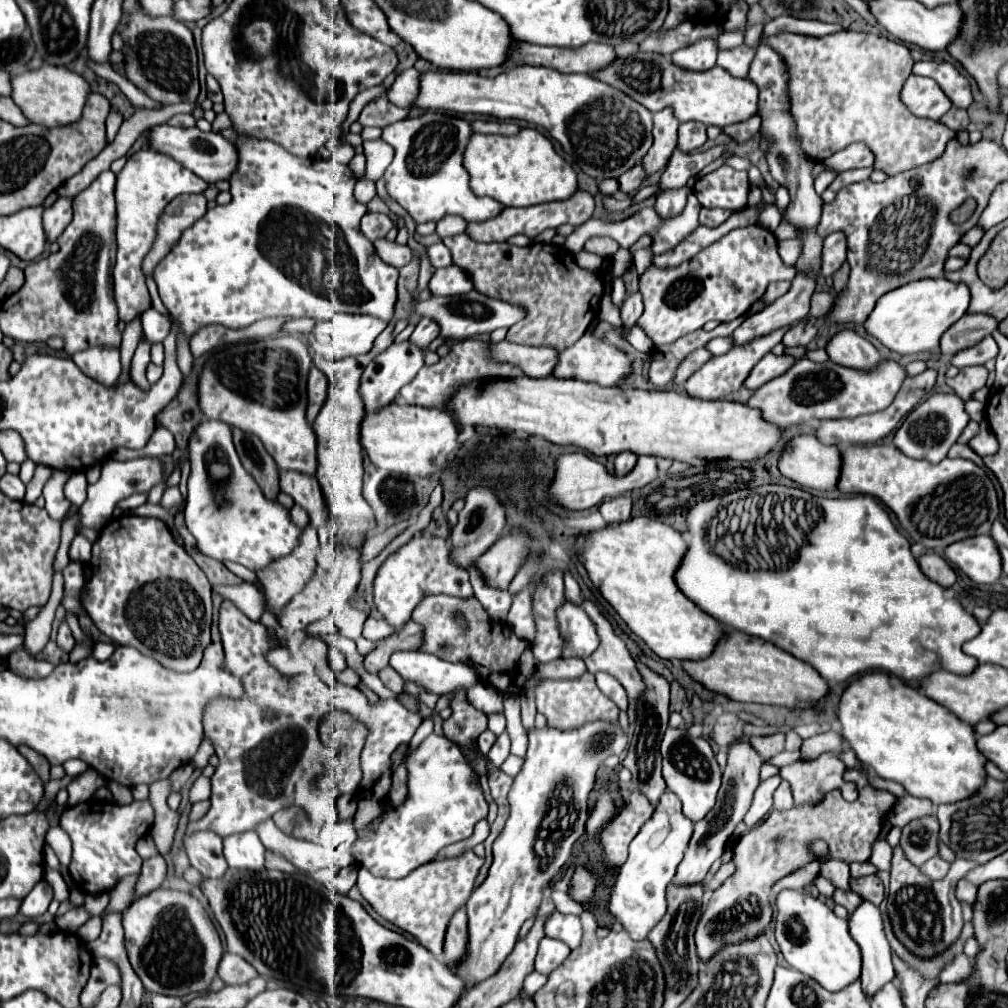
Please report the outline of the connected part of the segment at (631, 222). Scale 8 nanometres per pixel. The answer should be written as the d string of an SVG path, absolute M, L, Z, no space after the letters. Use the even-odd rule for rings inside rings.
M689 194L689 202L687 202L685 210L683 210L679 216L673 216L673 218L667 218L667 220L663 220L653 208L643 208L641 212L637 212L635 216L631 216L631 218L623 220L623 222L587 220L587 222L581 224L579 228L575 228L575 232L573 232L571 236L567 236L565 248L567 248L571 254L575 254L575 252L577 252L577 246L583 246L591 236L608 236L614 239L622 248L615 254L615 258L613 258L613 278L621 278L621 276L627 272L629 264L631 264L631 258L629 258L631 254L629 254L629 250L625 249L629 249L629 247L644 234L651 236L651 240L653 240L653 248L651 248L653 254L663 254L663 252L667 252L669 248L675 248L675 244L679 244L689 232L693 232L693 228L699 226L699 222L697 222L699 208L701 208L701 206L699 206L695 194Z

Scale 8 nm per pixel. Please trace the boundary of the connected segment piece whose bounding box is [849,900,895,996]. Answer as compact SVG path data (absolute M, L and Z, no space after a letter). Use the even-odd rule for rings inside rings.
M863 900L849 916L849 934L861 948L861 962L863 962L861 984L865 988L865 994L873 996L873 992L877 992L877 988L881 988L881 984L887 984L889 980L895 978L895 970L893 970L893 962L891 962L891 948L889 948L887 936L883 932L883 918L881 918L879 908L875 904Z

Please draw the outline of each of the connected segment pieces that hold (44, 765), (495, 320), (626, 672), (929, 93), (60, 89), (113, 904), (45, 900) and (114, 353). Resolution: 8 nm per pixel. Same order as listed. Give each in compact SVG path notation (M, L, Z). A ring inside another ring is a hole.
M19 745L17 746L18 751L26 757L28 762L32 765L36 774L40 777L42 782L46 784L50 780L50 764L47 759L34 751L33 749L28 749L28 746Z
M471 290L471 292L461 294L461 296L449 296L449 298L431 296L425 302L417 302L413 306L413 310L419 316L433 316L433 320L437 320L437 324L441 326L441 336L455 338L455 340L471 338L477 334L491 334L497 328L511 328L517 320L523 320L527 316L525 308L521 308L517 304L503 302L503 300L489 298L477 290Z
M585 600L585 602L583 602L583 610L585 610L587 616L595 622L595 626L597 626L597 630L599 630L599 638L601 638L601 646L597 648L597 652L593 652L589 658L585 658L585 666L587 666L587 670L589 670L591 674L595 674L595 672L609 672L611 676L615 676L615 678L623 684L623 688L627 690L627 698L629 698L629 722L635 724L639 698L641 698L641 694L647 690L647 686L645 686L643 678L641 678L641 674L639 674L639 670L637 670L637 666L635 666L635 660L631 658L629 650L625 648L625 642L613 632L611 624L609 624L609 622L605 620L605 616L597 610L597 606L591 604L589 600Z
M909 76L899 98L911 110L911 114L929 120L939 120L951 108L951 100L943 94L939 84L923 76Z
M45 64L37 70L27 70L23 74L11 76L11 88L13 88L11 98L21 108L23 116L29 122L41 124L45 128L65 126L81 118L81 110L85 106L87 94L91 92L83 76L67 70L65 66L53 66L53 64Z
M125 876L111 892L111 900L109 900L109 906L105 908L104 913L111 912L123 912L127 908L127 904L133 900L133 894L135 894L135 884L137 884L139 876Z
M41 880L41 882L37 882L37 886L29 892L29 896L23 898L23 904L21 904L19 914L21 914L21 916L27 916L27 918L41 916L41 914L47 912L51 900L53 900L53 888L51 888L45 880Z
M87 348L71 358L85 376L101 382L103 386L113 386L121 374L119 348Z

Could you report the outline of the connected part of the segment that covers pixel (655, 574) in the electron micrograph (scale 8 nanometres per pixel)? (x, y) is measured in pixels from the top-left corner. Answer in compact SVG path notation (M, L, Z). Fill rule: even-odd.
M635 516L625 522L581 534L583 546L577 552L593 586L613 606L621 620L659 658L701 660L709 656L723 636L723 626L697 608L673 584L673 572L685 554L683 536L657 518Z

